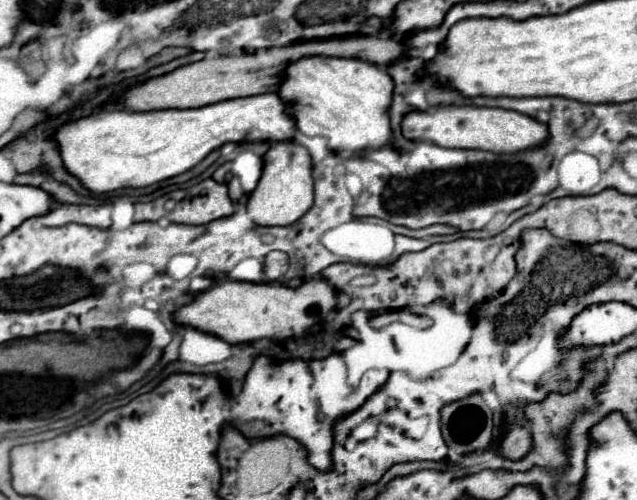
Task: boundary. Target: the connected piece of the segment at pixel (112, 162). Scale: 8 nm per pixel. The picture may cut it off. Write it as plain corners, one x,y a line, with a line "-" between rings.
279,94
235,98
189,110
131,112
106,104
93,116
59,128
55,140
61,146
67,170
91,192
103,194
119,188
143,188
183,174
227,142
289,142
297,126
295,118
287,114
287,106

